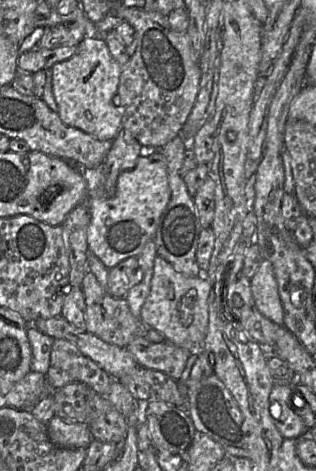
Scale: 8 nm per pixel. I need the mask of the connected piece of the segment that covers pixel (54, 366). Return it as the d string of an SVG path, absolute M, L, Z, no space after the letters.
M54 339L46 377L52 391L73 382L83 382L102 397L108 396L114 380L96 362L82 354L75 344L65 339Z

